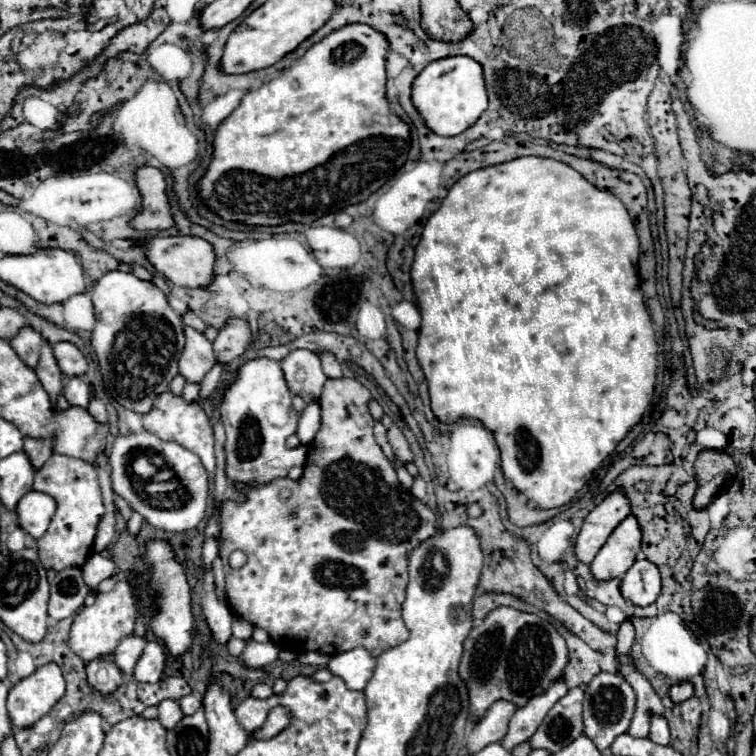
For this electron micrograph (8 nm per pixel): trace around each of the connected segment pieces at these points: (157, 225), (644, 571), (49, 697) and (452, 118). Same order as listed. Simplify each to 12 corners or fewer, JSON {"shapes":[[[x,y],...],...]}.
{"shapes":[[[137,169],[139,231],[173,227],[163,173]],[[635,561],[621,579],[621,595],[647,607],[661,593],[657,565]],[[55,663],[7,697],[13,727],[33,727],[65,695]],[[443,57],[413,81],[429,131],[463,133],[489,105],[481,65]]]}

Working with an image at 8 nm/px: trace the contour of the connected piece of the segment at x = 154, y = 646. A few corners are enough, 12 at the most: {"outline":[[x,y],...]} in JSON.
{"outline":[[147,641],[135,665],[135,679],[156,683],[163,677],[167,649]]}

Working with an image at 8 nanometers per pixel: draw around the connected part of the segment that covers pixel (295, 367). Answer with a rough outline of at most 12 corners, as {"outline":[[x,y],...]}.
{"outline":[[297,349],[281,361],[291,393],[319,401],[327,381],[319,355]]}

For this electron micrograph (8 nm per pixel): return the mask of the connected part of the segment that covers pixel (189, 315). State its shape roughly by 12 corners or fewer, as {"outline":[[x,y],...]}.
{"outline":[[193,311],[183,315],[183,323],[205,333],[205,325]]}

